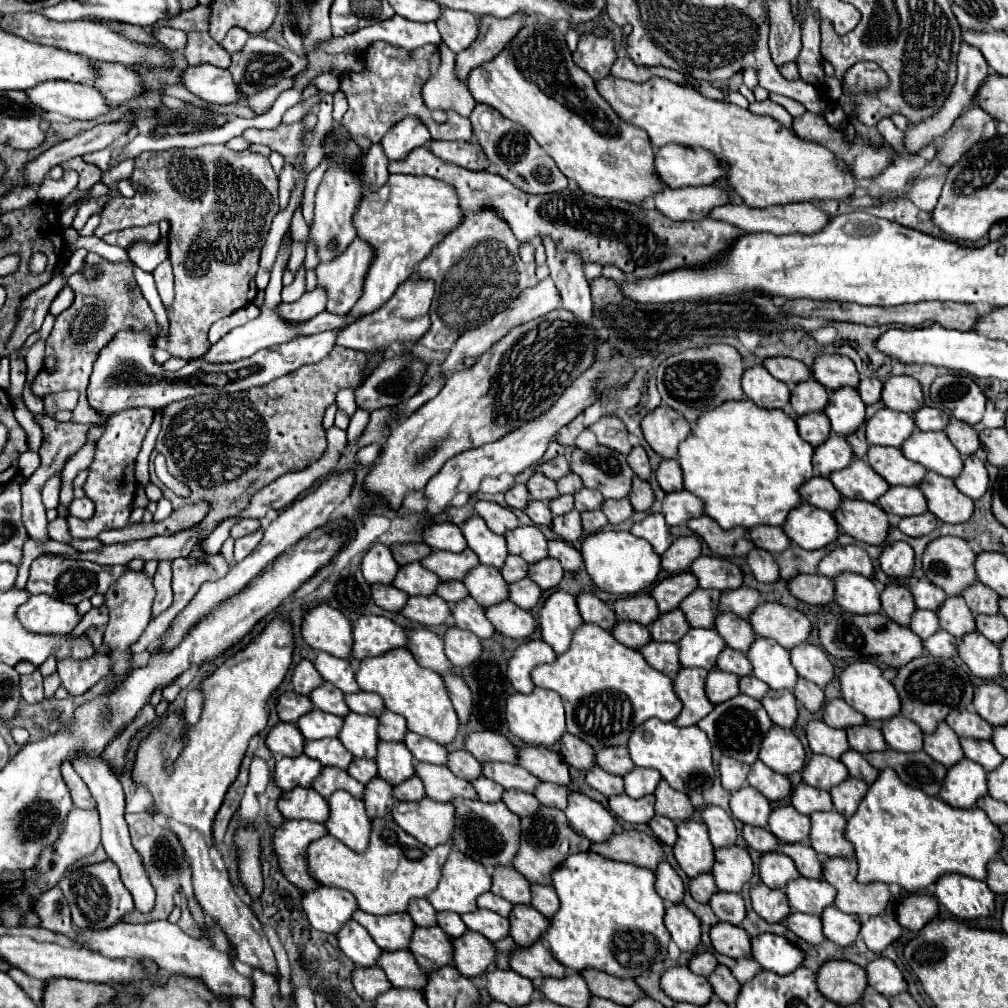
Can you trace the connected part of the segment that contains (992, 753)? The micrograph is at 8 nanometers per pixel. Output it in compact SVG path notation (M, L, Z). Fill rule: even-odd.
M960 739L962 751L968 759L980 763L984 771L992 771L1002 763L1002 755L996 751L996 747L990 741L976 741L976 739Z

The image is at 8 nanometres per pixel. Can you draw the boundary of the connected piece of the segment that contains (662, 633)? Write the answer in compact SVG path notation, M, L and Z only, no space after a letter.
M672 609L668 613L660 613L658 619L650 625L650 637L654 641L672 641L678 643L680 637L690 629L684 613L680 609Z

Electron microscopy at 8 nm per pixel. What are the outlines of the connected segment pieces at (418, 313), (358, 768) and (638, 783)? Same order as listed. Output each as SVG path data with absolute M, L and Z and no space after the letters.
M408 279L406 283L402 283L396 289L396 293L380 309L376 309L374 313L358 319L356 323L344 327L336 335L336 345L370 353L370 351L378 351L382 345L390 345L392 341L398 341L402 345L416 343L430 327L428 309L430 309L432 295L434 295L434 283L432 281Z
M356 759L350 763L350 771L346 769L346 773L350 773L350 777L354 777L356 781L360 781L362 785L366 785L372 777L376 777L376 763L372 759Z
M634 767L630 773L626 773L624 777L624 791L638 799L644 795L654 793L658 781L662 779L662 775L656 769L642 769L642 767Z

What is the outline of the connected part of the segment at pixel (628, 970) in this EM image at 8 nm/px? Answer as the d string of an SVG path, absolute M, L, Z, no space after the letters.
M586 851L568 855L552 871L552 887L558 893L560 909L542 939L564 967L572 971L592 967L634 979L648 975L658 961L666 959L670 933L664 927L664 901L654 891L654 871Z

